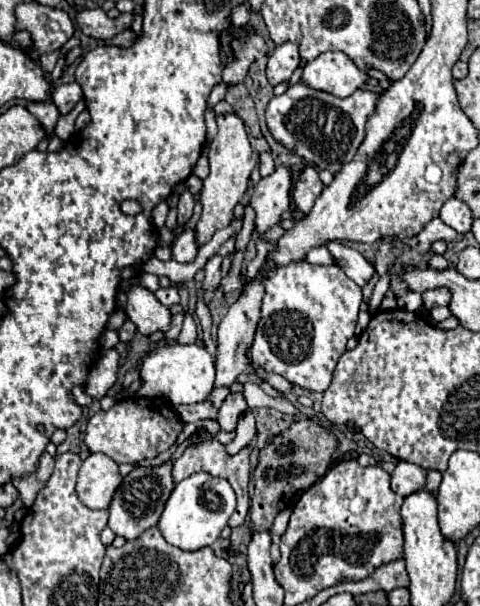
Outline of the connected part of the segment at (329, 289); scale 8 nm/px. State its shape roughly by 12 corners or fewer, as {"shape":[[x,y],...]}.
{"shape":[[279,266],[251,348],[325,392],[361,288],[339,266]]}

